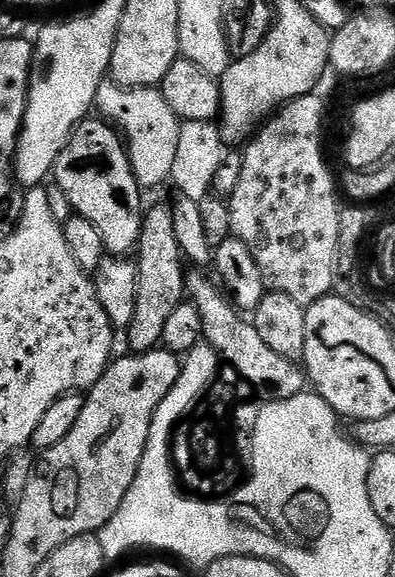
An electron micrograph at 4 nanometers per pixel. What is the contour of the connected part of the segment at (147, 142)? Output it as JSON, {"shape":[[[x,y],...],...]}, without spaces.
{"shape":[[[105,79],[97,87],[94,108],[98,116],[106,119],[121,134],[127,146],[127,158],[131,160],[131,170],[144,190],[159,185],[170,178],[173,159],[177,159],[177,139],[180,119],[165,103],[165,95],[158,88],[126,89],[110,79]]]}

